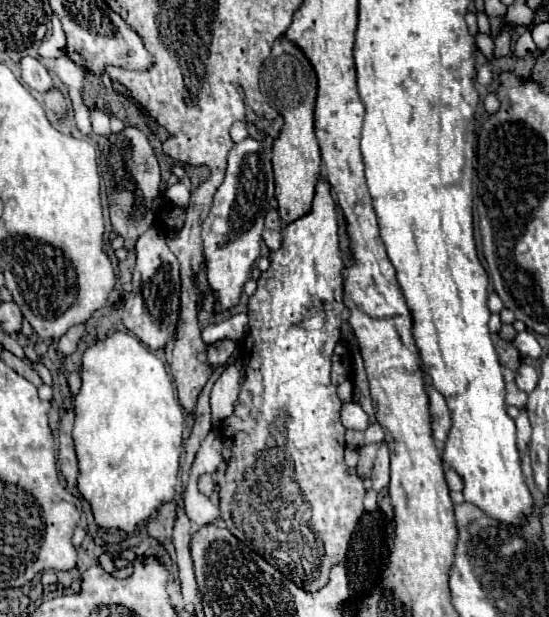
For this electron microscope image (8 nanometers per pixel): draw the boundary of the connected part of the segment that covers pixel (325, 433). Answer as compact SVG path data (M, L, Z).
M319 181L317 183L317 193L313 199L313 207L311 213L285 225L283 231L283 243L277 251L269 251L269 269L265 273L261 273L259 281L257 281L257 291L255 295L249 299L249 349L245 351L245 363L247 363L247 379L241 383L241 393L239 393L239 401L237 401L237 409L233 413L233 417L229 417L229 421L225 421L223 429L221 429L221 437L225 443L223 449L223 459L225 465L219 471L219 509L221 509L221 519L225 521L227 529L239 539L243 541L249 549L253 549L255 553L259 553L261 557L265 557L265 561L269 561L273 567L277 567L281 573L285 573L285 577L289 577L291 581L295 581L297 585L301 585L303 589L309 591L317 591L321 589L321 585L325 585L329 581L329 569L337 563L341 563L345 559L349 541L351 541L351 533L355 531L355 525L359 521L359 517L363 515L365 507L363 507L363 495L365 495L365 487L363 481L357 475L351 475L345 461L343 461L343 449L345 449L345 427L341 425L341 401L337 399L337 387L331 383L329 375L331 375L331 355L333 349L341 337L341 315L343 315L343 275L341 269L345 267L341 257L339 257L339 237L337 237L337 213L335 213L335 201L329 193L329 185L327 181Z

